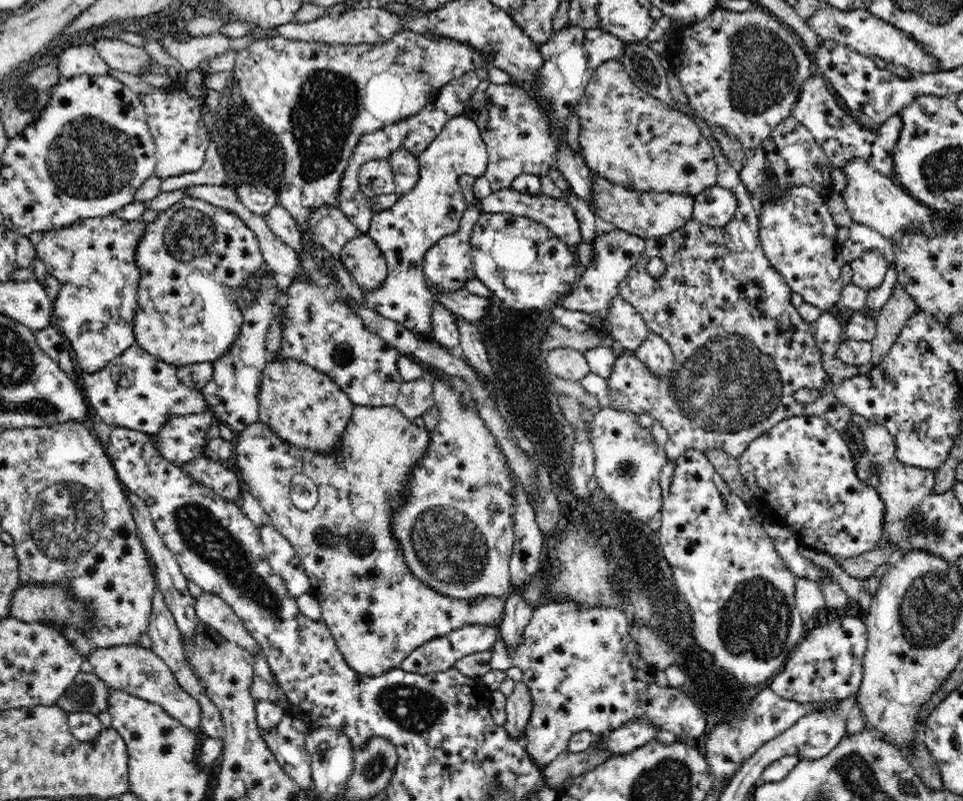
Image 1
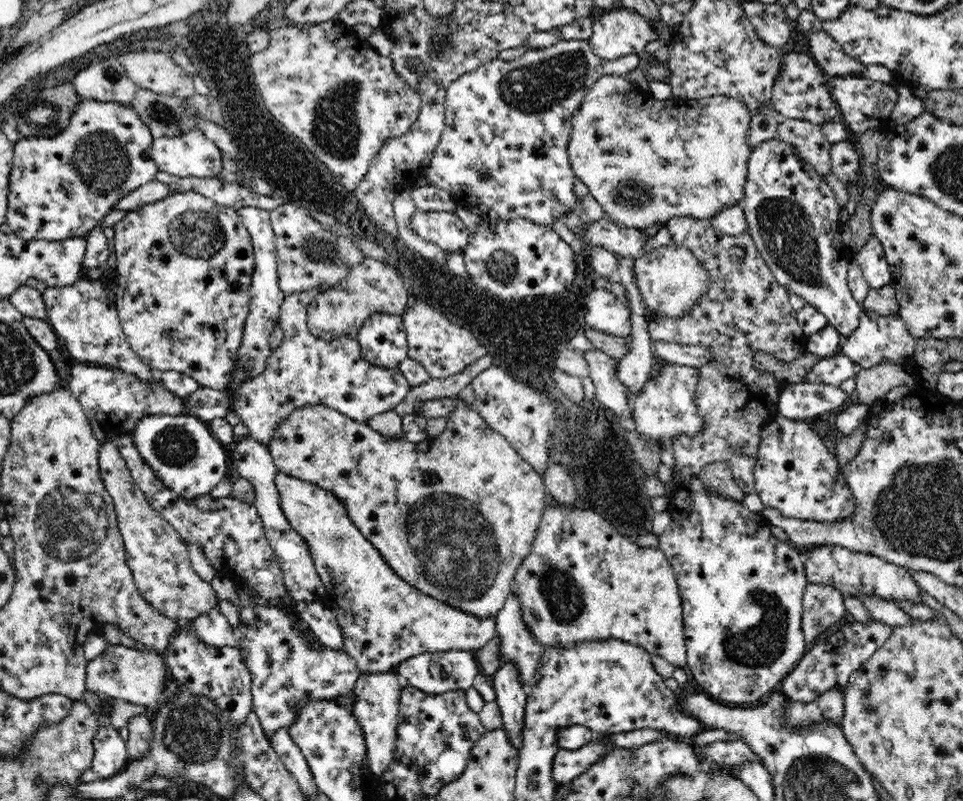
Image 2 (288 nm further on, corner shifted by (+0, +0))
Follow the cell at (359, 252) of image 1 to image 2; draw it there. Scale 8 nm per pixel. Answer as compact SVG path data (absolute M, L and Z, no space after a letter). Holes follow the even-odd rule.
M366 258L362 264L350 268L350 274L342 280L340 286L330 288L326 294L320 294L312 300L312 304L308 306L308 326L316 338L322 338L326 342L338 336L354 338L372 314L402 316L408 304L408 290L404 288L404 280L398 278L396 270L386 266L386 262Z

